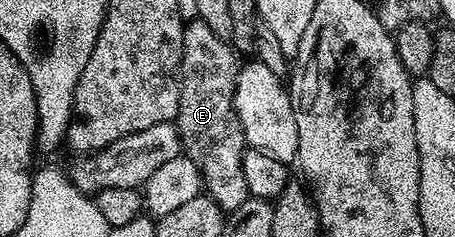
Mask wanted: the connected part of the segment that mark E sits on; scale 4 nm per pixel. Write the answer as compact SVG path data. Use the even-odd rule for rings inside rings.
M191 20L191 24L189 21L182 30L176 127L183 153L192 158L200 170L205 195L214 199L223 213L229 214L250 196L242 165L242 155L248 145L234 109L234 82L240 60L234 48L213 30L208 30L204 21Z

